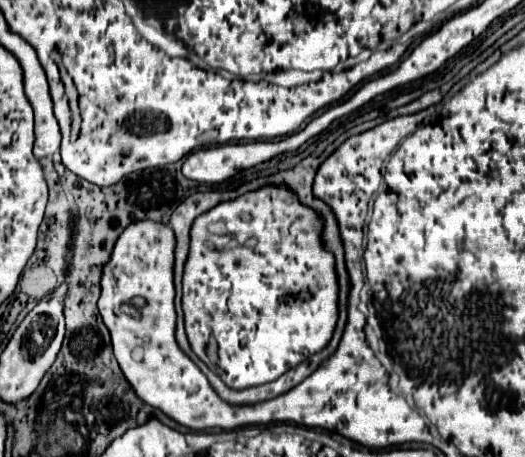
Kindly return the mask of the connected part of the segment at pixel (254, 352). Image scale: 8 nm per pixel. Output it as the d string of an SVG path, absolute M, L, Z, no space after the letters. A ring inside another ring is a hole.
M265 186L247 192L199 216L191 228L191 248L185 262L183 312L187 316L185 326L189 338L209 340L209 336L213 336L217 340L217 372L233 390L273 382L281 372L287 372L307 356L325 348L337 322L337 276L333 254L321 246L319 216L311 208L301 206L297 196L285 186ZM213 222L227 226L233 244L225 248L213 246L215 234L207 230ZM249 238L255 238L257 244L247 246Z

